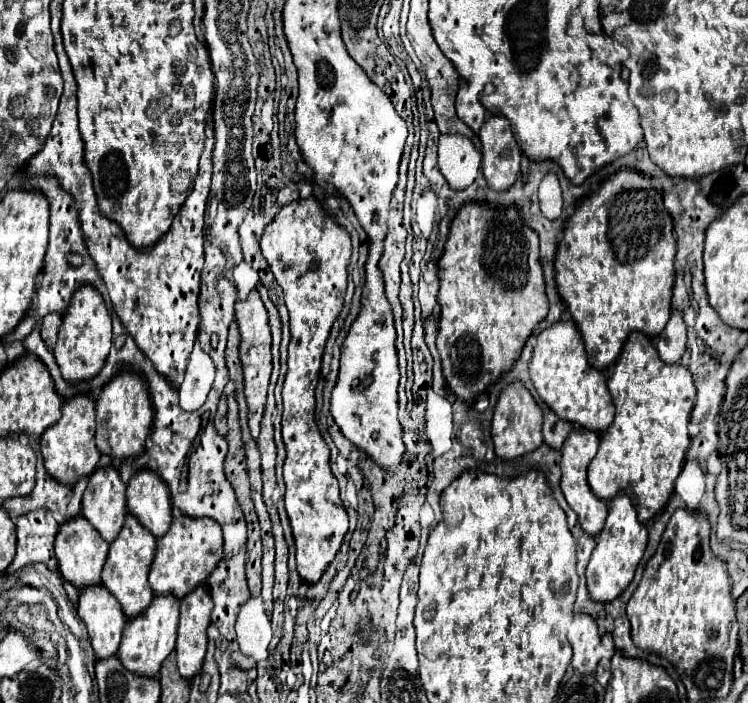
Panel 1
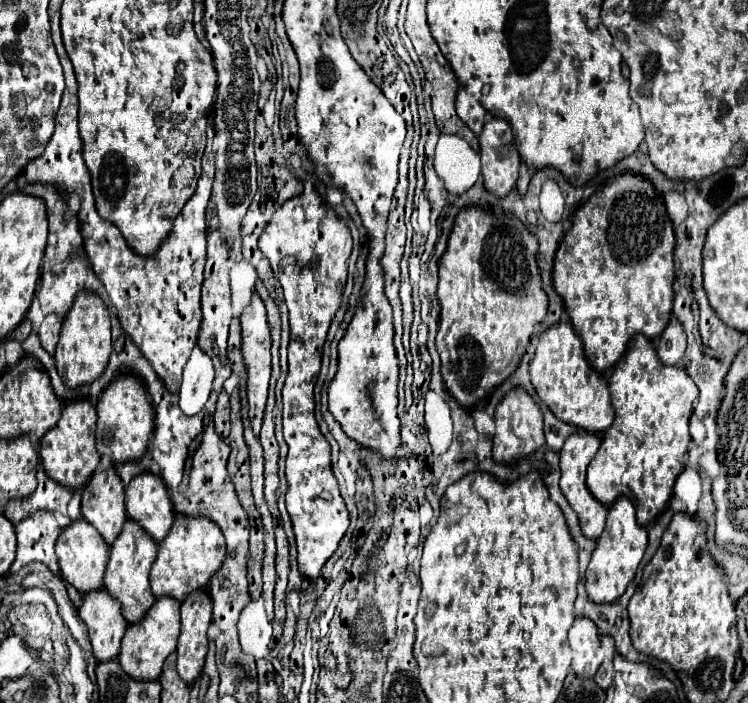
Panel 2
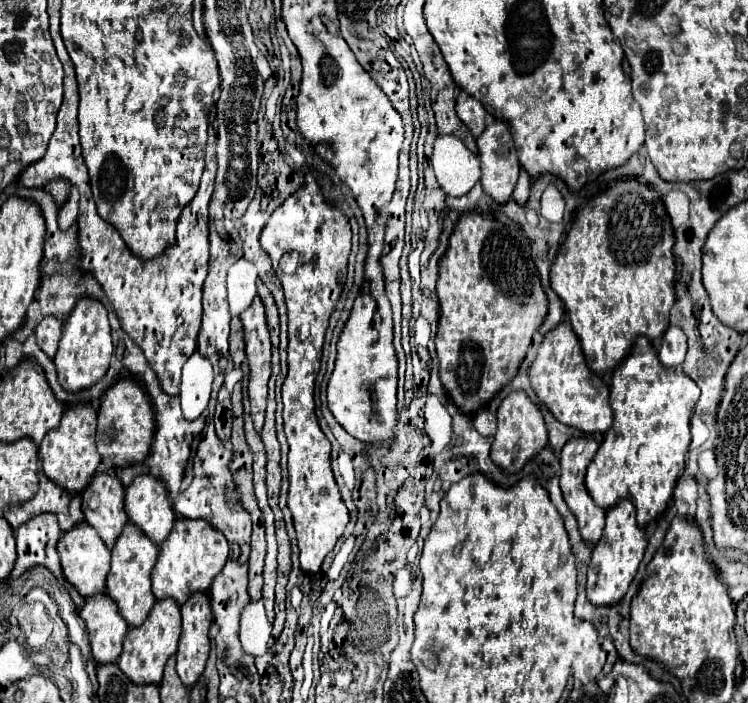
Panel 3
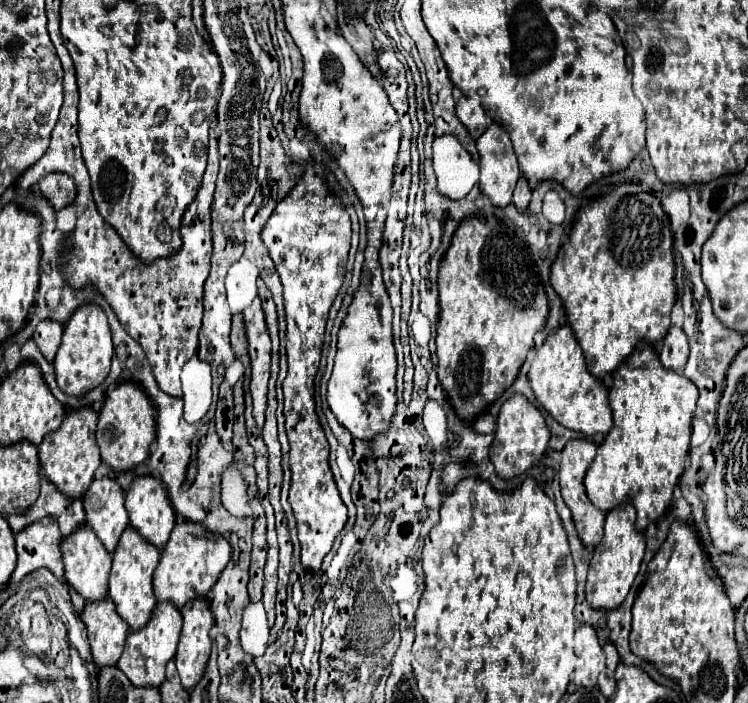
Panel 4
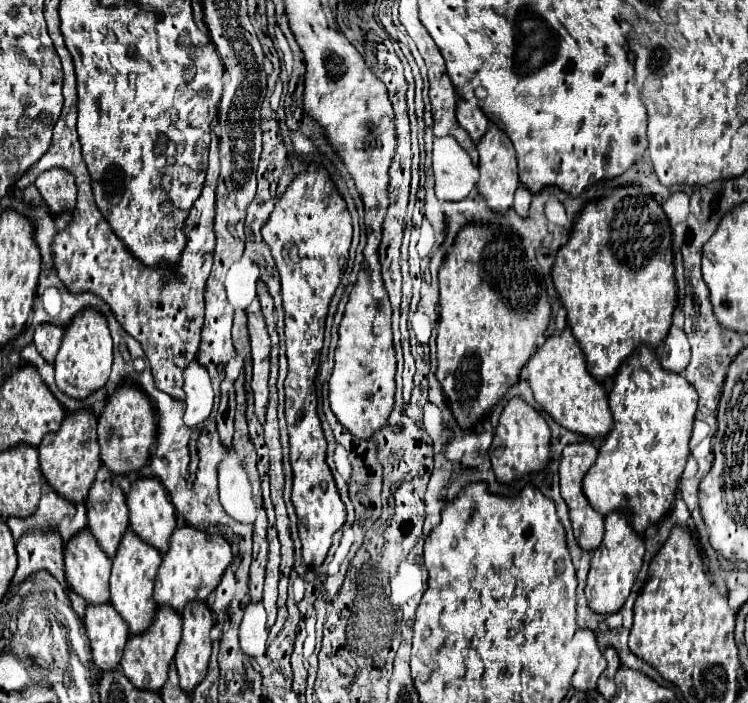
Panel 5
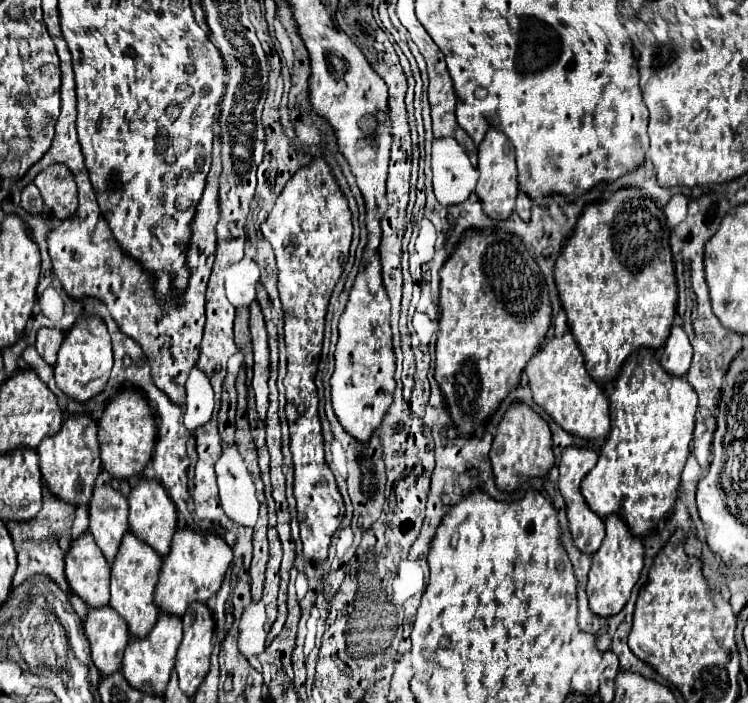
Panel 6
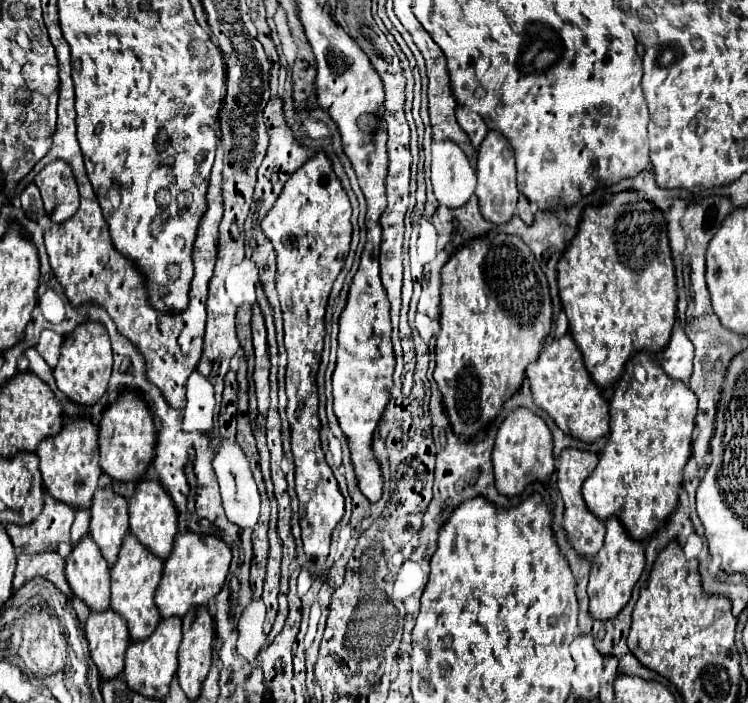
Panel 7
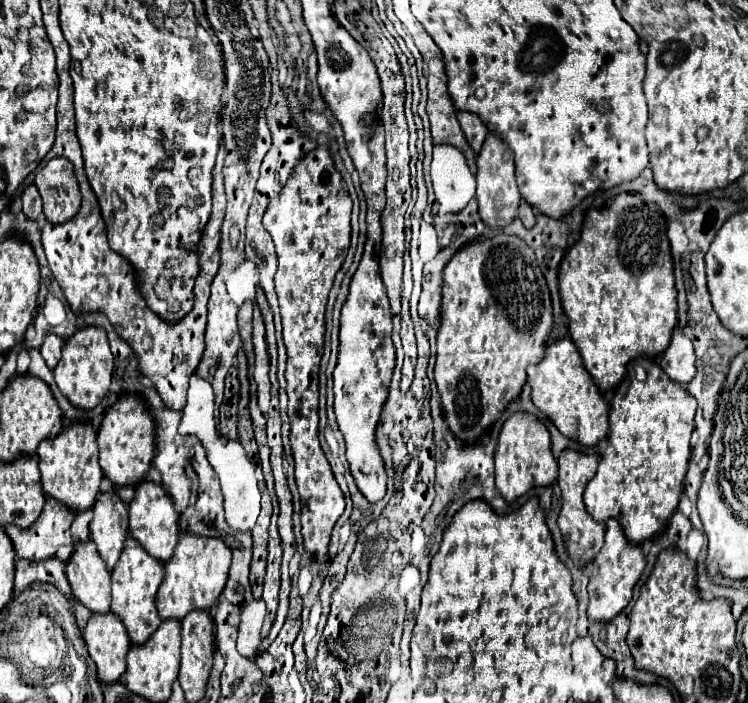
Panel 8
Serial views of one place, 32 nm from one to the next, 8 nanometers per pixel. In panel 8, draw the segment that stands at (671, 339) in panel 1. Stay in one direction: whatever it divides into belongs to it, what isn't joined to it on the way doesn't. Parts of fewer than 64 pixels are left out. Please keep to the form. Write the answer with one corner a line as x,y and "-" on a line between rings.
680,328
674,330
670,346
664,350
660,358
662,370
676,382
688,384
692,380
692,374
696,374
694,368
694,346
688,340
688,336
682,334

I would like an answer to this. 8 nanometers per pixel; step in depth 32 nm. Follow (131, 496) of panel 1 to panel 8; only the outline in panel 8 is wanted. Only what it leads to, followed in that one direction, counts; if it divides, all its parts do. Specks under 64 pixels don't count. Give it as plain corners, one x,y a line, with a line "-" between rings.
144,480
136,486
136,494
130,502
130,534
142,544
144,550
148,550
148,554
158,558
160,562
172,556
172,548
176,546
178,536
178,512
172,504
172,498
160,484

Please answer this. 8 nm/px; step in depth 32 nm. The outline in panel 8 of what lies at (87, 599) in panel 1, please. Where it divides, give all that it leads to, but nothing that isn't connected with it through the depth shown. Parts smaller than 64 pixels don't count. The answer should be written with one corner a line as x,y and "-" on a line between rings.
114,612
92,614
88,624
86,624
86,628
84,628
84,640
86,640
86,646
88,646
90,658
98,666
98,680
102,684
116,682
124,674
126,652
130,648
130,638
128,638
128,632
124,628
124,622

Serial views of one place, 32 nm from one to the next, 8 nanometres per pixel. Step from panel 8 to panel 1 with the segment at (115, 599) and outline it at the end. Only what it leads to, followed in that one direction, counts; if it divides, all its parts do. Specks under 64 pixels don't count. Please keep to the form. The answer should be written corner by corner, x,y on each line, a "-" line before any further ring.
126,514
124,528
116,536
116,540
110,544
108,560
102,570
102,584
110,588
110,592
120,602
126,618
132,618
140,614
154,598
154,592
148,584
148,568
152,564
152,556
156,550
156,538
152,532
148,532
132,514

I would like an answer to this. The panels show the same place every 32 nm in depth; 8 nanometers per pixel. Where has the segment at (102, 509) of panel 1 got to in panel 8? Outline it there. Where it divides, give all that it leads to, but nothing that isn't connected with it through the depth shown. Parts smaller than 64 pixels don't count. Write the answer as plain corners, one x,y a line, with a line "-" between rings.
100,492
92,506
92,512
92,540
96,542
106,566
112,570
120,558
124,538
128,534
128,504
112,492

